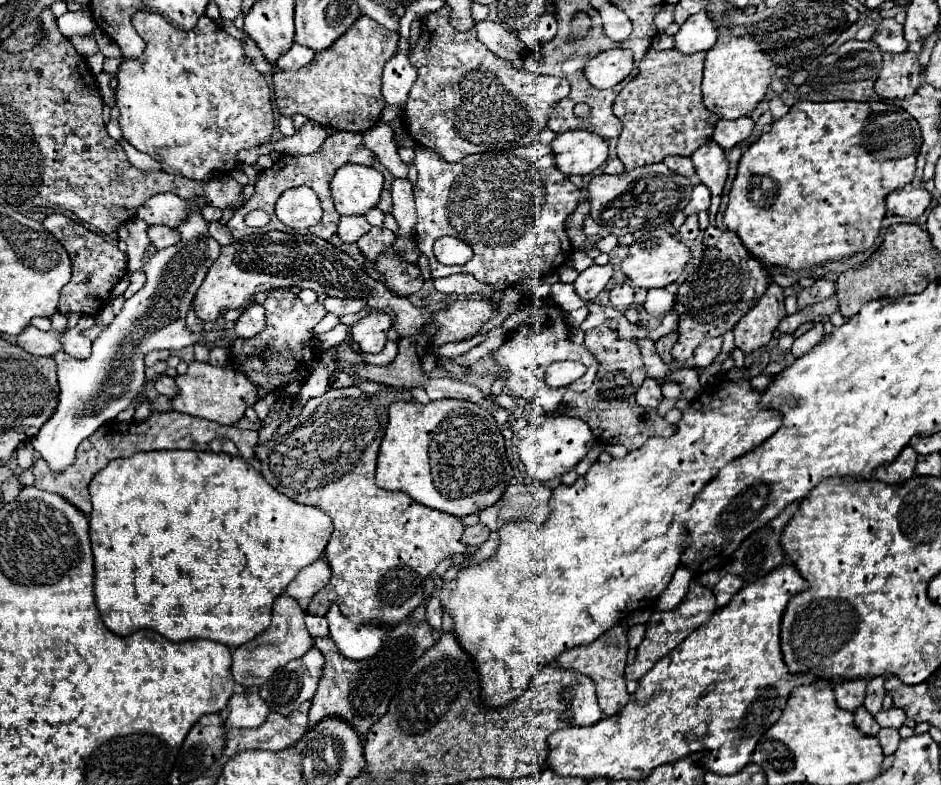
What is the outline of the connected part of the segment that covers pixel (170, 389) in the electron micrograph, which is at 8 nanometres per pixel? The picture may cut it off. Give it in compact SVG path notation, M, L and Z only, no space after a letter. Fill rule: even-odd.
M161 374L161 376L155 380L155 390L157 390L159 394L163 394L163 396L171 398L171 396L175 396L175 392L177 392L177 386L175 386L175 380L173 380L171 376L167 376L167 374Z

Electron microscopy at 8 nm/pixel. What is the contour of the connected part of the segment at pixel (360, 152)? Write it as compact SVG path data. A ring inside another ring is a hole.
M337 132L337 134L327 136L327 140L323 142L321 150L319 150L319 152L313 152L313 154L303 154L303 156L299 156L299 154L297 154L297 156L283 154L283 156L277 160L277 164L275 164L273 168L259 172L253 198L251 198L249 202L245 202L241 208L237 208L237 212L233 214L233 218L227 222L227 228L229 228L231 236L233 236L233 240L241 240L243 236L271 230L279 230L291 234L315 234L315 236L319 236L319 238L323 238L323 240L329 240L329 238L337 232L337 224L339 224L339 218L341 218L341 216L337 214L337 210L333 208L333 198L331 198L331 192L329 192L329 182L331 182L335 170L337 170L339 166L347 164L347 162L371 164L371 158L373 158L373 154L363 146L363 136L361 136L361 134L351 134L351 132ZM295 186L309 186L309 188L313 188L313 190L317 192L317 196L319 196L319 200L321 200L321 208L323 208L323 218L321 218L321 222L319 222L317 226L312 226L306 230L297 230L289 228L289 226L285 226L285 224L281 224L281 222L277 220L277 216L275 216L275 212L273 212L273 206L275 206L277 198L279 198L285 190L295 188ZM255 208L261 208L261 210L265 210L265 212L271 216L271 222L269 222L267 226L260 229L245 226L243 220L245 220L247 212L251 212L251 210L255 210Z

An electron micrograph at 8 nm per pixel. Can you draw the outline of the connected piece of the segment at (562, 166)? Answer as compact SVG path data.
M587 130L559 134L551 142L551 148L555 152L555 164L565 176L591 174L607 160L607 142Z

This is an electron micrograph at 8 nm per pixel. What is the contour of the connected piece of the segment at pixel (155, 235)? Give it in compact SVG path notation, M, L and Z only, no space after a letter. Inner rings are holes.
M149 226L149 240L155 248L167 248L179 242L179 232L167 226Z

